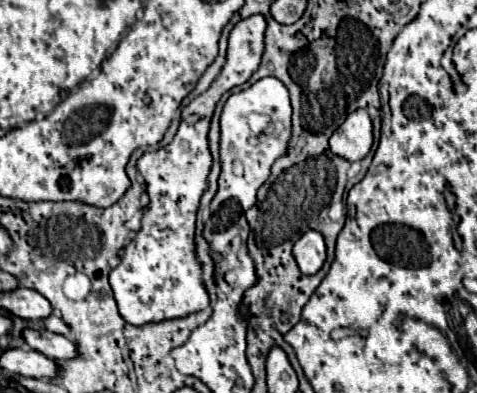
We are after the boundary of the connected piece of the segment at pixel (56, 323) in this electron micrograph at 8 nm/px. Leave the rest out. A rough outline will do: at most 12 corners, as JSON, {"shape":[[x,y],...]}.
{"shape":[[55,314],[43,318],[45,328],[63,336],[69,334],[67,326]]}

